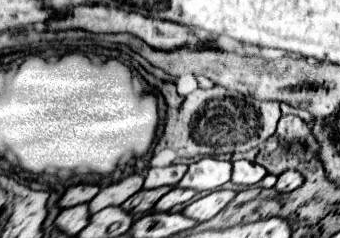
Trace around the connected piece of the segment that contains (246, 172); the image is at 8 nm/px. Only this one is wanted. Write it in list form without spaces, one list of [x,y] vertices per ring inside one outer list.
[[[238,160],[238,162],[234,162],[232,182],[234,184],[242,184],[242,186],[254,186],[266,174],[268,174],[266,168],[262,168],[260,164],[254,164],[254,162],[248,162],[248,160]]]

